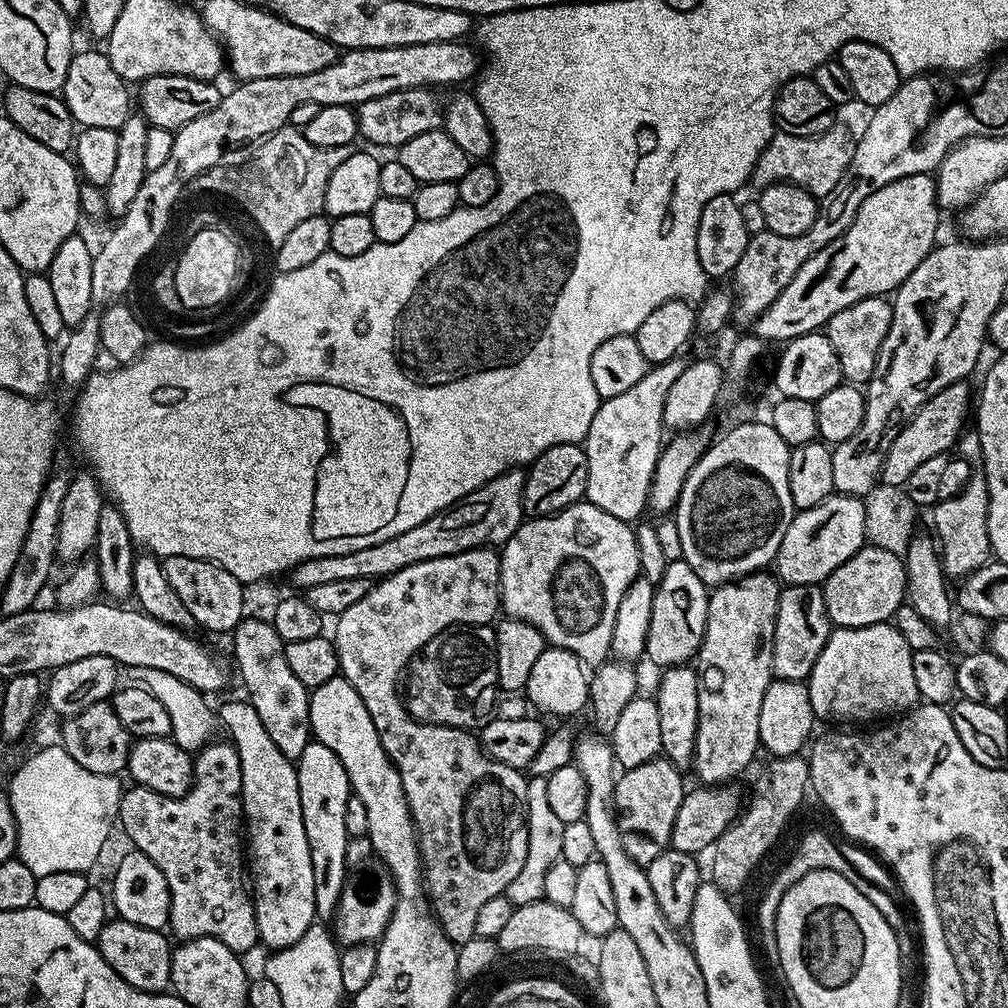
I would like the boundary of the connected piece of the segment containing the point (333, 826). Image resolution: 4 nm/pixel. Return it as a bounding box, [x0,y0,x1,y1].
[296,742,350,922]

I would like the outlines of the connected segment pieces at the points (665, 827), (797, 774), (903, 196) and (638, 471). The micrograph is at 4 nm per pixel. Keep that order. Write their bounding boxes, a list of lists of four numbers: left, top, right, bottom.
[[614,758,686,866],[711,756,810,894],[754,173,942,342],[582,358,688,522]]

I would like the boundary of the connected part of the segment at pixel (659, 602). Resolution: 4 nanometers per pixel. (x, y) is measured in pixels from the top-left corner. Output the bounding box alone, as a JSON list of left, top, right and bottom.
[644,560,710,670]

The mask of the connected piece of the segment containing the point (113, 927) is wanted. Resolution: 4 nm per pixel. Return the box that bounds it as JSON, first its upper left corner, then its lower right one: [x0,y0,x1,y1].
[98,918,172,993]

